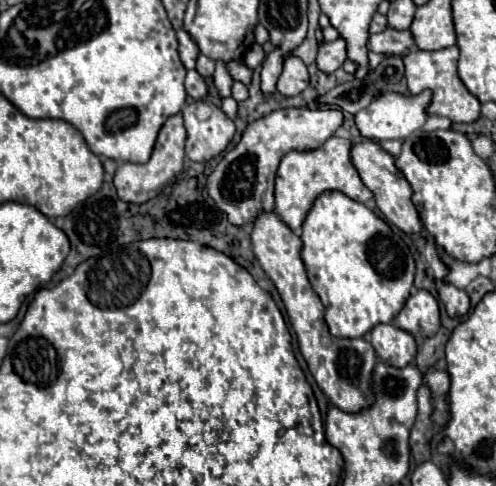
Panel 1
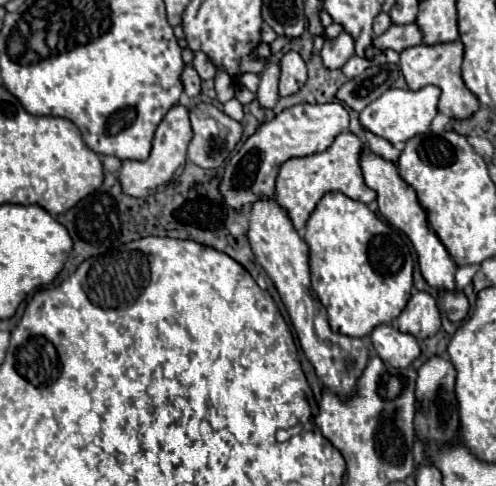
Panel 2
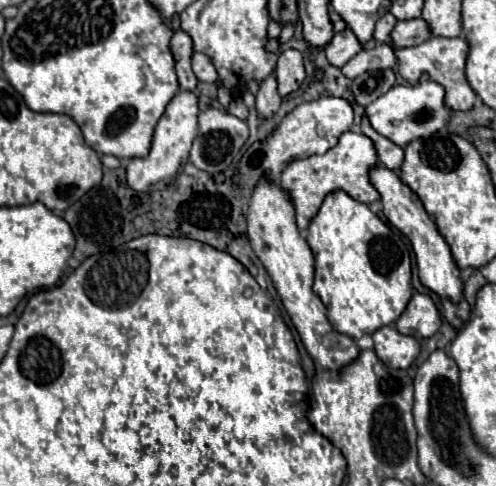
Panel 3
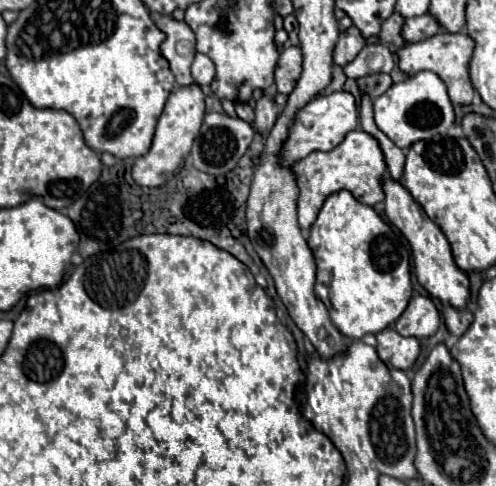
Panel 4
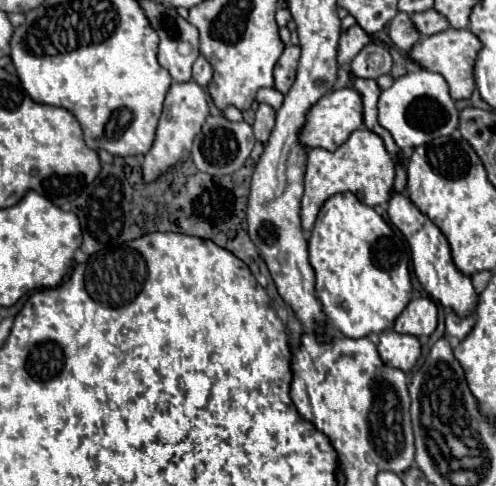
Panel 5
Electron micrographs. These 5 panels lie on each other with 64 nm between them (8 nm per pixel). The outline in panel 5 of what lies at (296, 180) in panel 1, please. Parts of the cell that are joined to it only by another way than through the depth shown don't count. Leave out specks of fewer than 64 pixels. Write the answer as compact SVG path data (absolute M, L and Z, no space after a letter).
M368 128L352 132L352 136L334 152L324 148L308 150L308 164L304 176L304 196L302 196L302 228L312 230L314 220L322 204L340 192L352 192L366 206L378 206L390 200L394 190L394 162L388 154L384 140Z

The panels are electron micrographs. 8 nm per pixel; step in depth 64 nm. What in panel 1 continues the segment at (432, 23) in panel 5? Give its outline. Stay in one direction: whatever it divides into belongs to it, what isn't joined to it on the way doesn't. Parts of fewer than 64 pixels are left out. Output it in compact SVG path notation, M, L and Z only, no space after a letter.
M386 28L380 34L372 34L368 40L368 50L382 52L382 54L392 54L400 56L406 50L412 50L416 46L414 36L410 30L396 30L396 28Z

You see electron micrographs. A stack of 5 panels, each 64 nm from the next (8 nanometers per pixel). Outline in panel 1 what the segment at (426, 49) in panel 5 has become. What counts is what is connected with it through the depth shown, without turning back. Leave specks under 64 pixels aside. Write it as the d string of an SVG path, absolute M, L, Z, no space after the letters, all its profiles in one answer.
M450 46L450 48L442 48L442 50L412 50L406 56L402 56L404 62L404 76L408 82L408 90L410 94L420 94L422 90L430 88L434 92L432 104L428 108L430 114L438 114L438 116L446 116L452 122L474 122L480 116L480 102L476 96L472 96L468 92L468 88L462 84L460 76L458 76L458 46Z

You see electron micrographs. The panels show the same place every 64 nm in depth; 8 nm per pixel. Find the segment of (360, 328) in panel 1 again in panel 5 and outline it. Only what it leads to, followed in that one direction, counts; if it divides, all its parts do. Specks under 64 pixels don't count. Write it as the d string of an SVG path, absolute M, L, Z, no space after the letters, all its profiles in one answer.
M342 192L332 196L318 214L318 220L310 238L310 264L316 274L316 296L322 304L324 314L334 330L342 332L346 338L362 338L372 332L384 332L392 326L396 316L406 308L412 296L410 284L410 248L402 242L374 208L362 204L352 192Z

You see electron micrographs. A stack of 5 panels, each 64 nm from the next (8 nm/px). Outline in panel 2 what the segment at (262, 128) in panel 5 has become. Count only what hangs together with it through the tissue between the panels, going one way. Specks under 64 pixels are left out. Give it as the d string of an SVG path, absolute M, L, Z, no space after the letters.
M268 62L268 68L260 76L260 88L256 92L256 100L266 110L270 110L278 104L278 98L280 98L280 94L278 94L278 76L280 76L278 62Z

